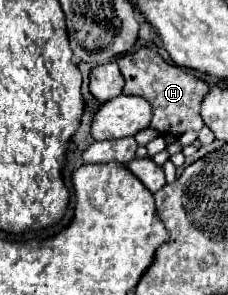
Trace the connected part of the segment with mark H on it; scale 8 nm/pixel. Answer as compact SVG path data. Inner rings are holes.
M140 48L138 52L126 54L118 58L118 66L120 72L126 80L124 86L124 94L130 96L142 96L144 100L148 100L154 108L154 116L152 116L152 128L160 130L162 134L184 134L188 130L200 130L204 126L202 118L200 118L200 104L204 100L204 96L210 92L210 86L202 80L198 80L192 72L180 68L180 66L172 66L166 64L160 54L152 48Z

